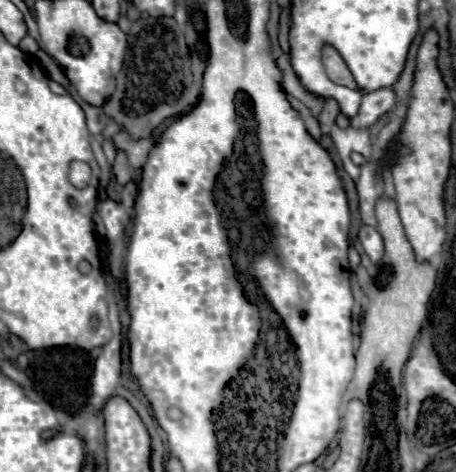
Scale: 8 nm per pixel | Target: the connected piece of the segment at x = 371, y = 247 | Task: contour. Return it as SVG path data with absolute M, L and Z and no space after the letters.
M362 225L358 237L360 237L360 243L362 243L366 255L370 257L370 261L372 261L374 265L380 263L380 259L384 257L384 243L382 243L380 233L378 233L374 227Z

